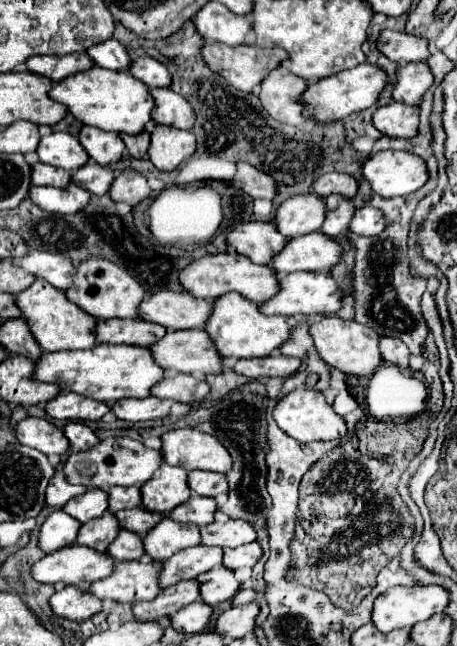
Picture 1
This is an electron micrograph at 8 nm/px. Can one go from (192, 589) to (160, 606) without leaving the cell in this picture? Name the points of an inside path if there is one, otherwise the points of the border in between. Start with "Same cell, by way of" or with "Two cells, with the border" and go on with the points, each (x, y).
Same cell, by way of (184, 594)

